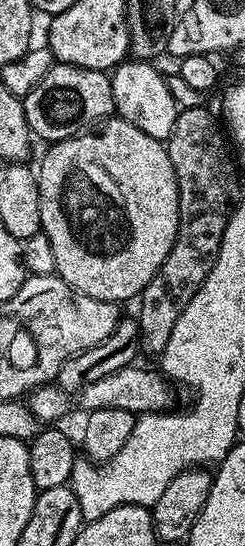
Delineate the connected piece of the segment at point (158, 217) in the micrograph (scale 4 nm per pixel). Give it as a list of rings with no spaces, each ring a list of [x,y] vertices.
[[[108,118],[67,140],[56,140],[37,167],[41,231],[53,246],[58,276],[89,298],[134,301],[165,262],[179,225],[179,187],[164,141],[141,134],[137,126]]]

